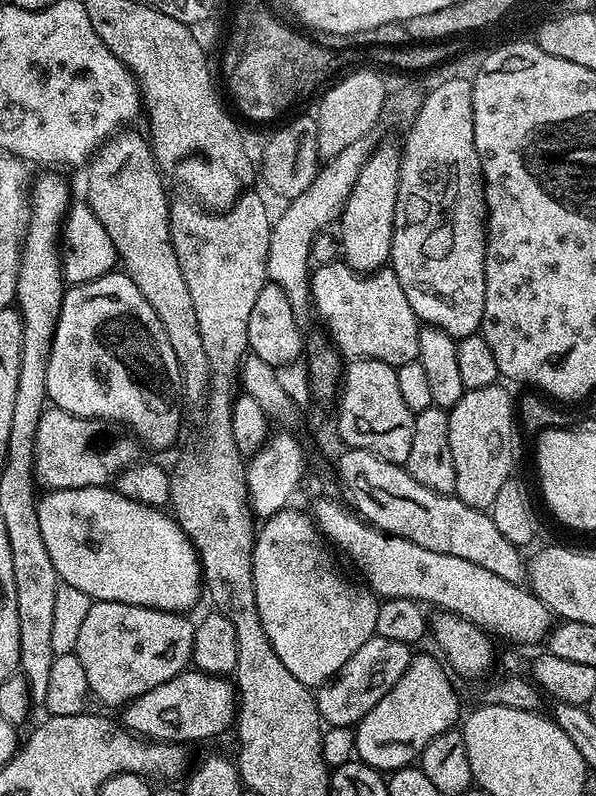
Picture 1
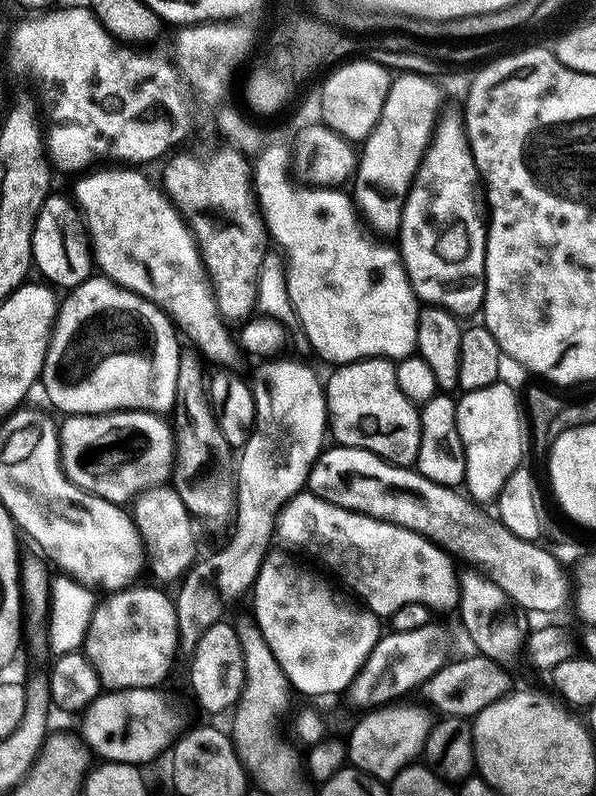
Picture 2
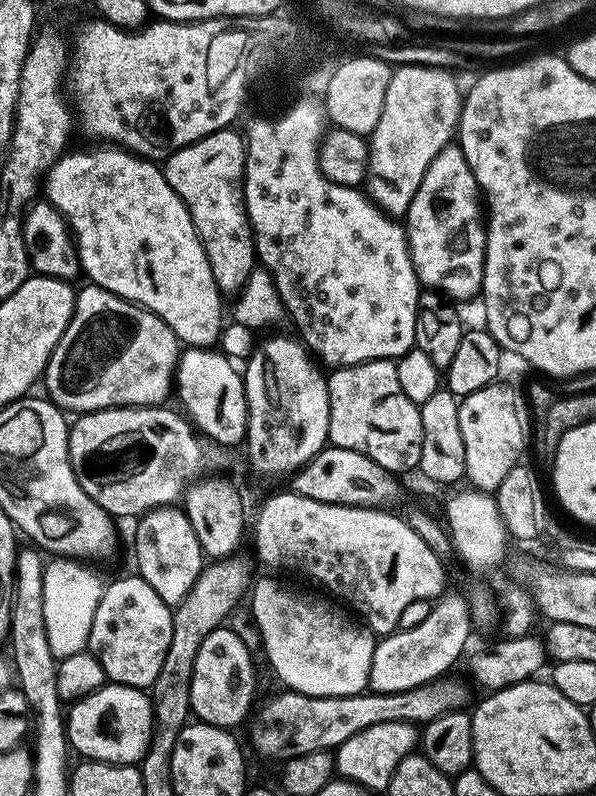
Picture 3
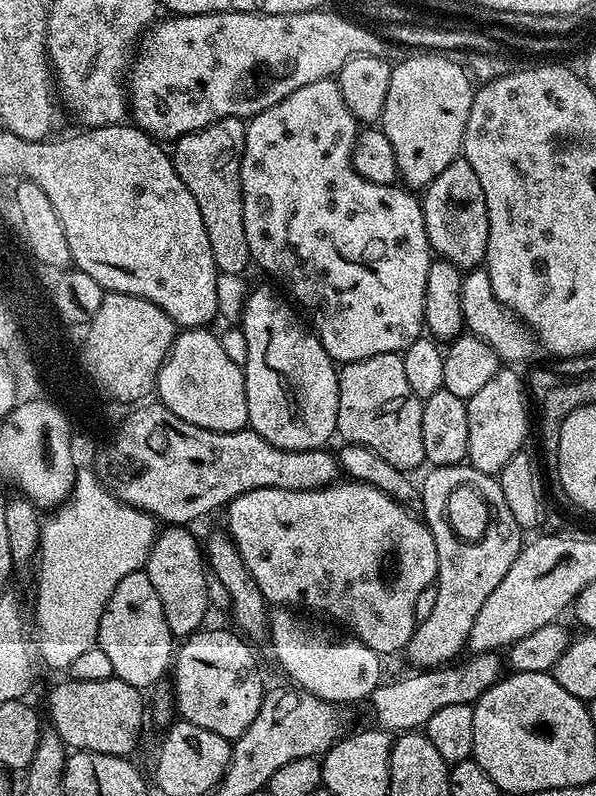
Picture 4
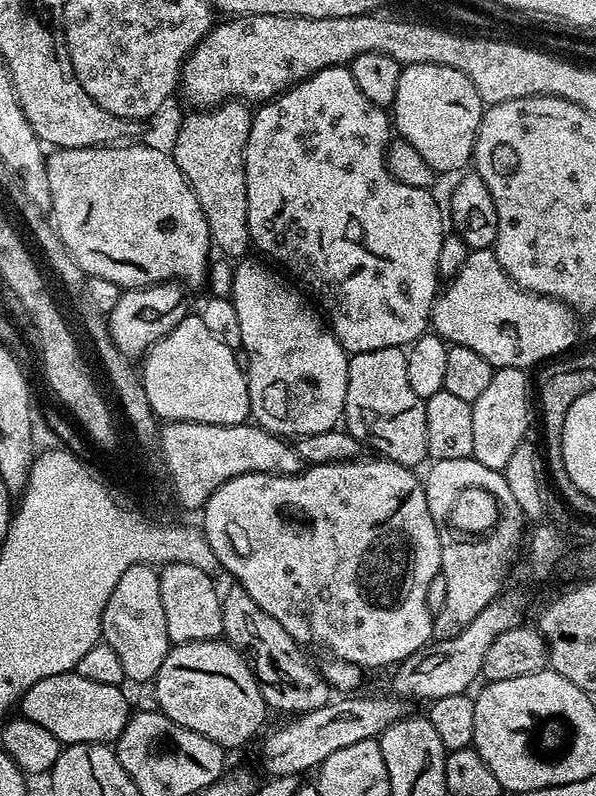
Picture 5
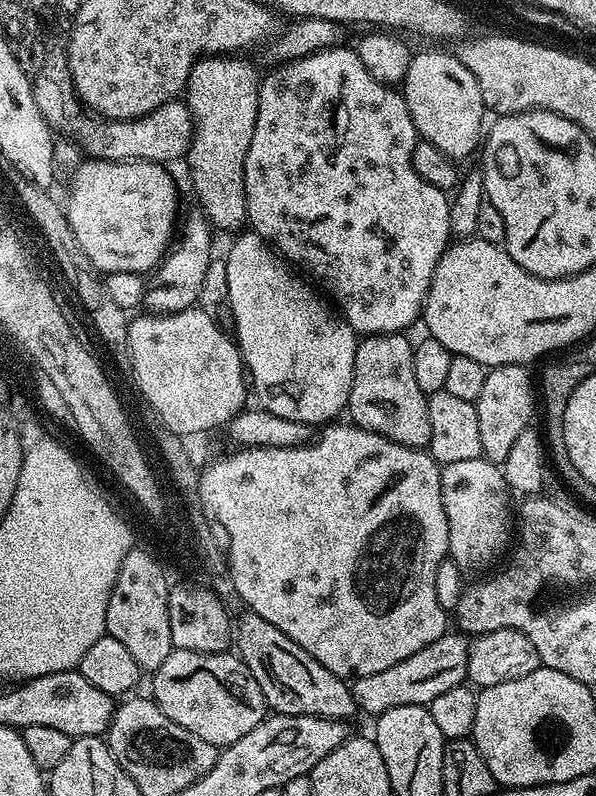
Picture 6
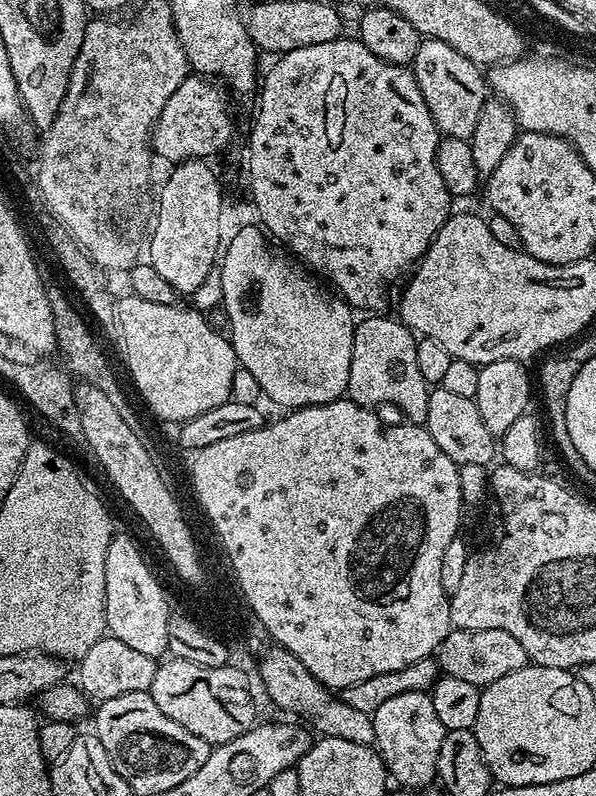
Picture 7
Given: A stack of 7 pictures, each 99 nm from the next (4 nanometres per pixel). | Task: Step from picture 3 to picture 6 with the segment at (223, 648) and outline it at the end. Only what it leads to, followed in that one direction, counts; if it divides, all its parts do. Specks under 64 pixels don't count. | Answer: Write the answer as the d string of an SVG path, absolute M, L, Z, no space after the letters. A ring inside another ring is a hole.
M177 648L162 666L158 666L151 680L150 696L162 714L166 714L170 722L178 722L178 726L190 730L190 734L198 734L202 742L210 742L218 750L250 734L266 715L262 686L254 682L254 674L250 674L239 655L231 651L195 652Z

